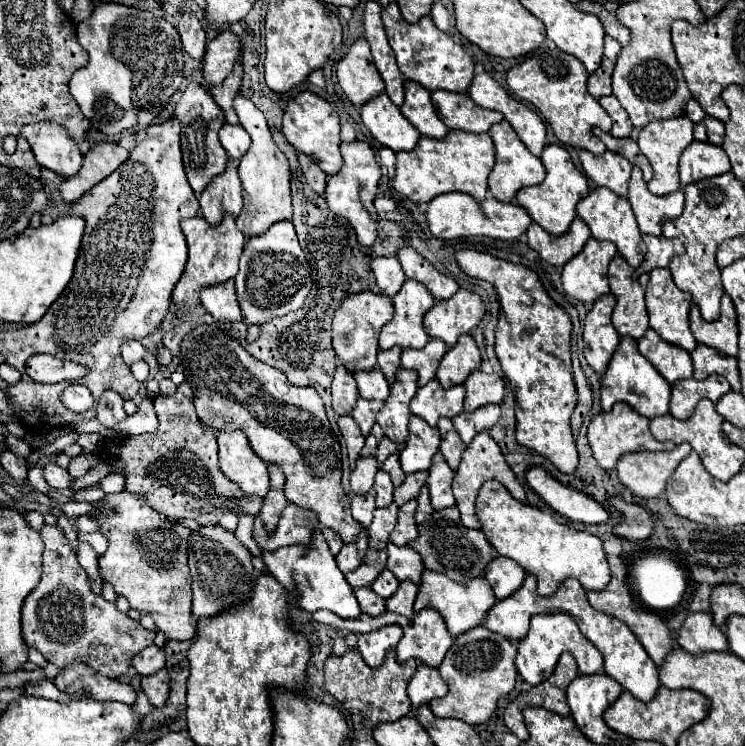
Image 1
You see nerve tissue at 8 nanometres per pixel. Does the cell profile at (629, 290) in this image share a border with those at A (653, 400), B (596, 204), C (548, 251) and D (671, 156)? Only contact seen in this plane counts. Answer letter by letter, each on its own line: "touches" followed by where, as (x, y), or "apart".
A: touches (630, 337)
B: touches (627, 261)
C: apart
D: apart

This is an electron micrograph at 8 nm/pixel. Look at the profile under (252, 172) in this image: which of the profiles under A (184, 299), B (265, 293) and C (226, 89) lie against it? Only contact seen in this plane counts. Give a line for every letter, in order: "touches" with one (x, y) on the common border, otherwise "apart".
A: touches (239, 229)
B: touches (268, 228)
C: touches (234, 108)

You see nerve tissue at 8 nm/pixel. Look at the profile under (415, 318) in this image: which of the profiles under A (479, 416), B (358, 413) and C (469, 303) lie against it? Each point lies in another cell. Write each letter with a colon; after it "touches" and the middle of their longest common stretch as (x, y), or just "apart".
A: apart
B: apart
C: touches (423, 321)

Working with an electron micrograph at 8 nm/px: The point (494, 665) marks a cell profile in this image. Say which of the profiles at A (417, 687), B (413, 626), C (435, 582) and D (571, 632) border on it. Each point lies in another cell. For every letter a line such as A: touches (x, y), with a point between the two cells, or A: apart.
A: touches (446, 685)
B: touches (446, 652)
C: touches (468, 629)
D: touches (514, 659)

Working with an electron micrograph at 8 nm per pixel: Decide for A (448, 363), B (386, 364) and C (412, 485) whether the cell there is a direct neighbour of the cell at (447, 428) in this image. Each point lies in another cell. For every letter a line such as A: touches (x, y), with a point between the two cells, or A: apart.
A: apart
B: apart
C: apart

